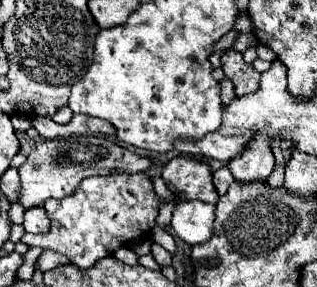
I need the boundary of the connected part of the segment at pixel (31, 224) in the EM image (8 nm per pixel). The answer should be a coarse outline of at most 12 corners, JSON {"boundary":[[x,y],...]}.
{"boundary":[[43,207],[25,211],[25,231],[45,233],[49,219]]}

